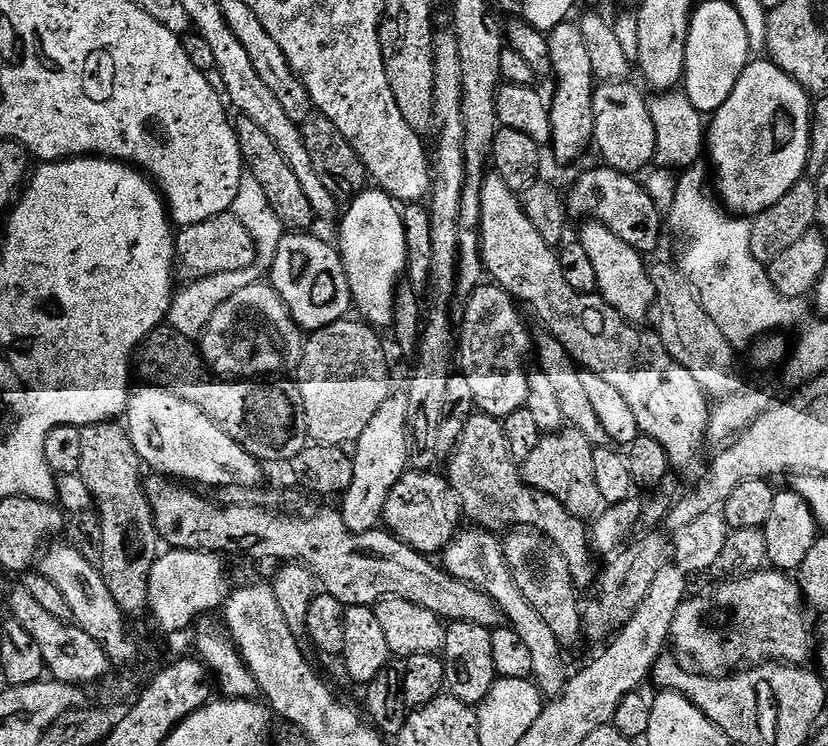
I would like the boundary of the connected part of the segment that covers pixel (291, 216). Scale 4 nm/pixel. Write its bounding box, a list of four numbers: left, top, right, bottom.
[234,116,318,233]

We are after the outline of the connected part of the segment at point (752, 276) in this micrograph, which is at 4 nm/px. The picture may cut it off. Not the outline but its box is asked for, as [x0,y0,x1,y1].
[666,163,808,350]

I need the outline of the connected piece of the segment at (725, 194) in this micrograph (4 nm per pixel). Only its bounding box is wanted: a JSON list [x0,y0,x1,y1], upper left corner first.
[706,60,812,216]

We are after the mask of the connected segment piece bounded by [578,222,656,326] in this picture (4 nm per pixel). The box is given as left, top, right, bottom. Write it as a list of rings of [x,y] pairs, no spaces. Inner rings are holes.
[[[588,222],[578,236],[578,243],[586,250],[590,262],[594,265],[594,274],[598,274],[598,292],[622,319],[637,326],[651,317],[656,303],[656,291],[652,285],[649,265],[644,265],[645,257],[634,246],[622,242],[606,226]]]

